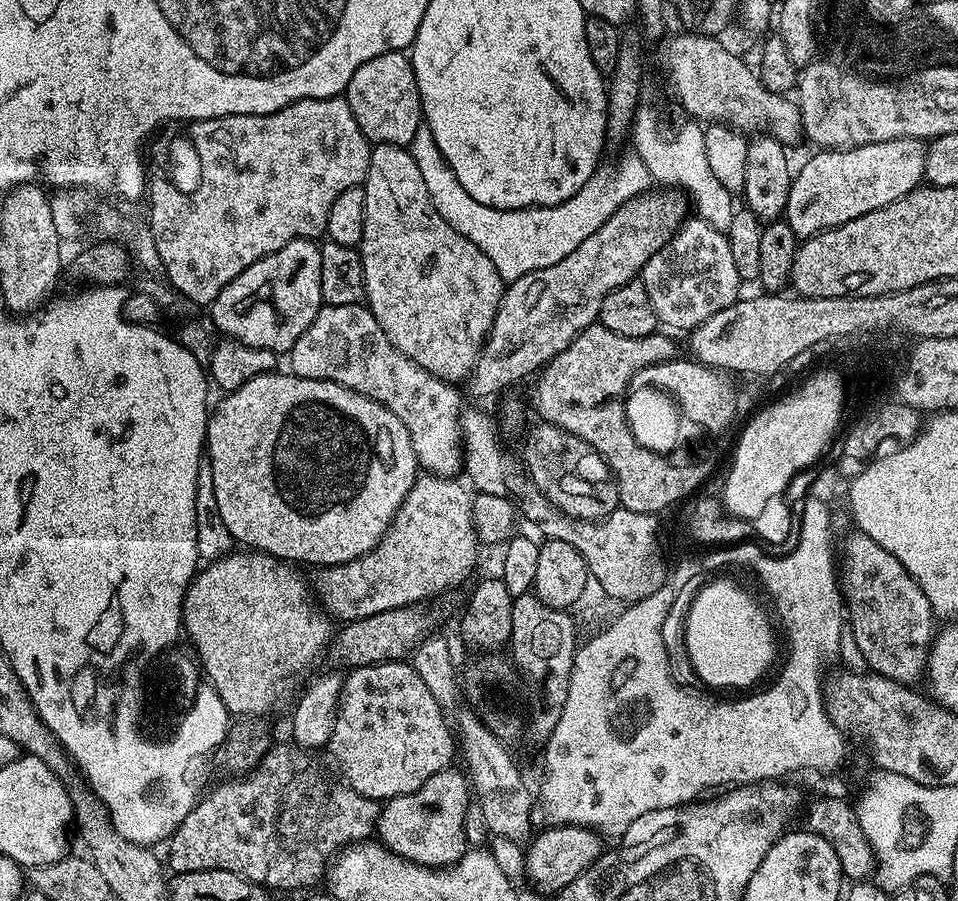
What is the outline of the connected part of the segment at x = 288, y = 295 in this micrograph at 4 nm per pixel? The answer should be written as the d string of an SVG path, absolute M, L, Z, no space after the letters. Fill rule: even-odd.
M315 239L291 240L286 242L286 246L282 246L282 250L263 256L261 260L242 270L242 274L238 274L238 278L234 278L234 282L230 282L210 305L210 320L219 331L220 328L224 331L221 333L227 339L237 340L251 348L288 354L291 353L294 342L298 342L298 338L306 334L310 322L314 322L323 304L320 244Z

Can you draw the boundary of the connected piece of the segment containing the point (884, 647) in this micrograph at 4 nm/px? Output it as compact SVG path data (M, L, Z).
M865 532L853 533L844 544L844 557L838 560L838 583L846 605L850 640L852 636L861 658L875 675L898 684L915 685L915 680L925 675L928 649L934 639L930 602L922 586L890 550L882 550Z

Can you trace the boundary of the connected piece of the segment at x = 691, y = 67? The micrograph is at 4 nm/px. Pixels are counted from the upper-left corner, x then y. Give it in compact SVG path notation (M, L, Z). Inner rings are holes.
M703 34L691 35L669 35L663 41L664 76L668 79L668 88L676 95L677 102L692 115L689 117L700 122L726 124L745 134L773 136L785 146L802 140L804 127L795 99L766 90L759 75L753 69L751 72L720 38Z

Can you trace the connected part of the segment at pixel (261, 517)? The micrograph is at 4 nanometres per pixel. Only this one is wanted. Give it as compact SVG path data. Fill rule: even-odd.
M277 370L250 378L250 382L238 386L238 390L227 393L223 397L224 401L217 408L215 405L211 409L208 418L206 462L214 474L214 499L218 501L218 514L222 514L222 522L226 522L226 530L230 530L233 541L237 545L264 552L278 560L295 562L297 565L316 564L315 566L331 566L357 560L359 556L365 556L388 533L396 511L400 509L406 494L410 494L414 486L418 475L418 465L412 436L401 420L386 406L338 382L302 378L291 375L287 371L284 372Z

